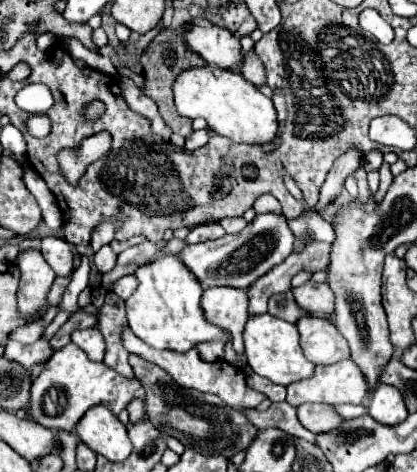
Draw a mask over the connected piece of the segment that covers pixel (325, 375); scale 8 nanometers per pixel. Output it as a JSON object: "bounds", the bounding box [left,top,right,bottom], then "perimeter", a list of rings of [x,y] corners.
{"bounds":[287,359,369,407],"perimeter":[[[343,359],[341,363],[333,365],[317,365],[315,373],[307,379],[295,381],[287,385],[287,403],[293,407],[299,407],[303,403],[327,403],[327,405],[339,405],[339,403],[353,403],[361,405],[367,397],[369,387],[359,371],[359,367],[351,359]]]}

